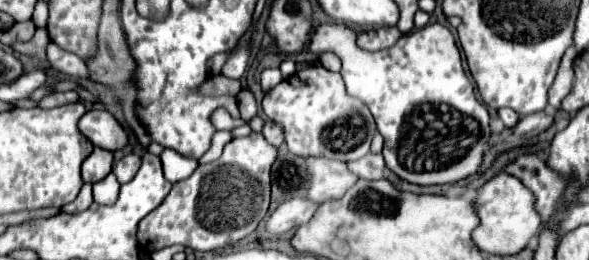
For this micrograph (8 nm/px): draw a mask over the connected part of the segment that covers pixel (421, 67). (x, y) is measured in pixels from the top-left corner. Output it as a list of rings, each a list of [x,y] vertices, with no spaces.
[[[321,24],[309,42],[311,50],[333,50],[341,62],[341,76],[345,80],[347,92],[355,98],[361,98],[371,114],[375,116],[377,130],[385,140],[383,156],[387,168],[393,170],[399,178],[411,184],[451,184],[461,178],[475,174],[481,166],[483,146],[487,144],[491,130],[489,130],[489,112],[487,108],[475,98],[473,84],[469,82],[463,66],[461,56],[455,46],[455,38],[447,26],[429,24],[417,32],[401,36],[391,48],[369,52],[357,46],[357,32],[345,24]]]

